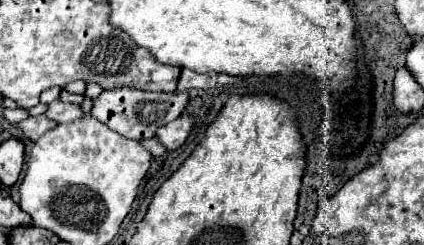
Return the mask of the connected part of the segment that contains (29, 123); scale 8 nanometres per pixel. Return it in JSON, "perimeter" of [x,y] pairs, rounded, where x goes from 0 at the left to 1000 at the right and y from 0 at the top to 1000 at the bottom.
{"perimeter":[[[87,469],[87,478],[64,478],[50,502],[40,502],[40,518],[54,535],[54,551],[64,567],[87,567],[92,551],[101,551],[116,518],[130,518],[130,502],[120,486],[111,486],[106,469]]]}

